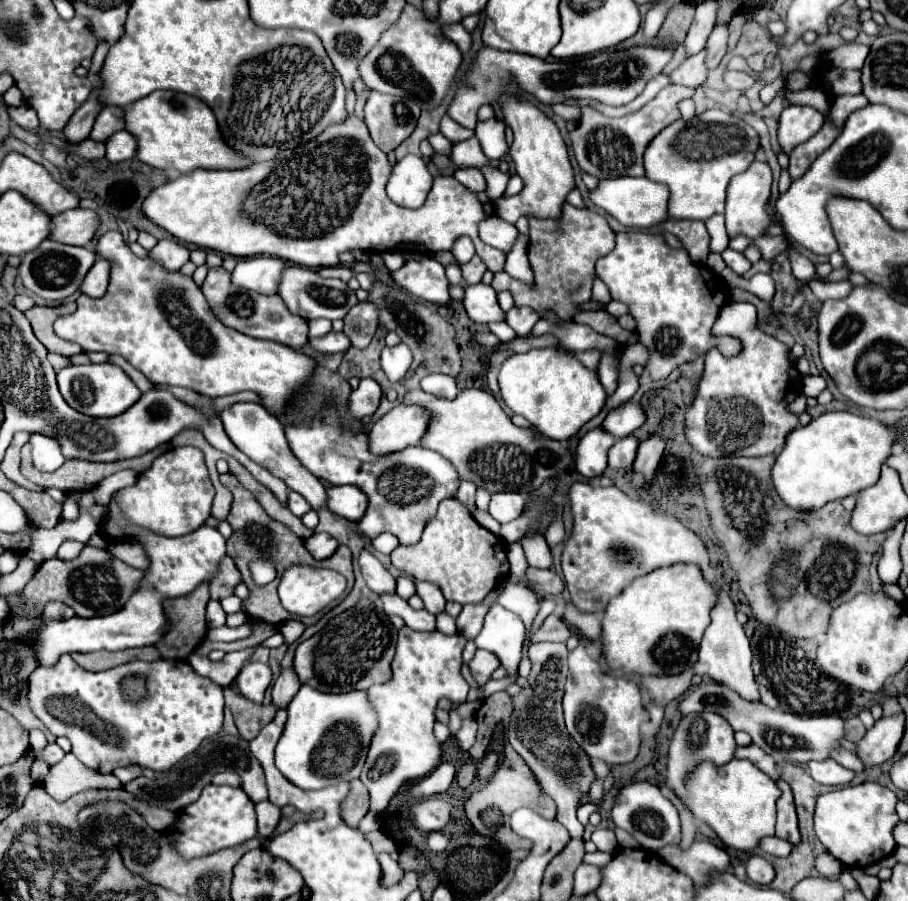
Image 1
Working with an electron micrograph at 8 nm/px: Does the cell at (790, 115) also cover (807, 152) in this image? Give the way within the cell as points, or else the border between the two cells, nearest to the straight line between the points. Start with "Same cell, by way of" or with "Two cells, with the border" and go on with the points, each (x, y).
Two cells, with the border (789, 154), (795, 146), (805, 143), (810, 137), (818, 133), (828, 118)

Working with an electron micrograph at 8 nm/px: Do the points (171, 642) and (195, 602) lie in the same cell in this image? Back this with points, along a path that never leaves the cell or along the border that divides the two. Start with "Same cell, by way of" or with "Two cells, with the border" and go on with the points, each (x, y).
Same cell, by way of (187, 622)

